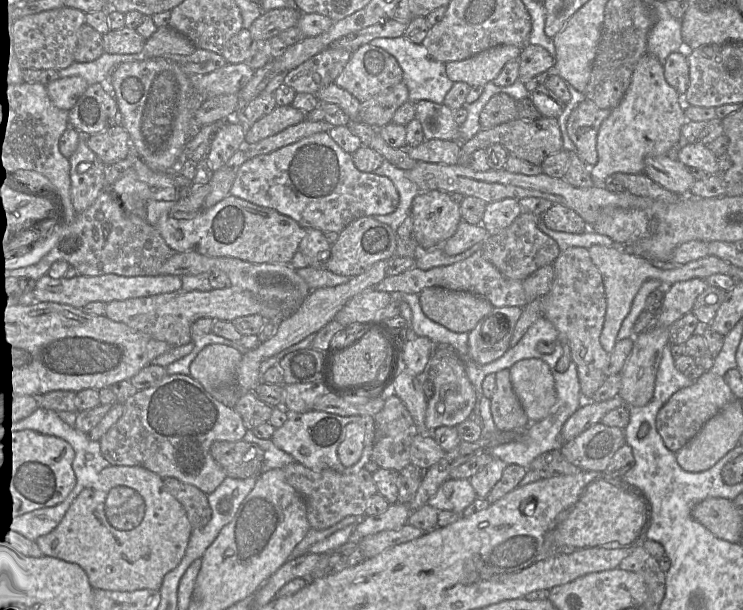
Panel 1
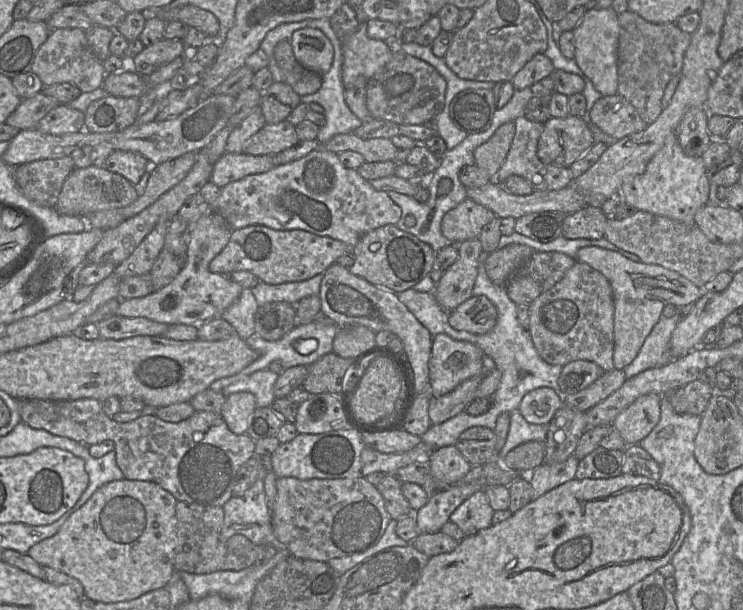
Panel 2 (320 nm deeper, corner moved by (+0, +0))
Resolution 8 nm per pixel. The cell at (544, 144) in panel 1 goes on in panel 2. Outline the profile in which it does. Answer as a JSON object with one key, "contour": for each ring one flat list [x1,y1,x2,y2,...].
{"contour":[[550,118,543,124,537,156,544,164,569,168,594,144,593,134,582,118]]}

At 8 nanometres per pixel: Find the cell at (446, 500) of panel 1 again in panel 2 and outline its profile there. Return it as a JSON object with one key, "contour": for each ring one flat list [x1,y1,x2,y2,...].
{"contour":[[485,490,472,494,462,502,450,515,450,521,455,523,466,536,492,525,494,510,489,504]]}

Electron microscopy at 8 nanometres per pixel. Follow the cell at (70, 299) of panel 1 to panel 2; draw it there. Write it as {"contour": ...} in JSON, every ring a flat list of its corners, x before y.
{"contour":[[213,209,189,224,187,252,176,278,165,287,144,297,120,300,116,315,128,318,144,317,168,325,186,324,196,328,221,318,222,313,238,299,243,287,225,275,211,272,209,265,228,244,232,230,226,220]]}

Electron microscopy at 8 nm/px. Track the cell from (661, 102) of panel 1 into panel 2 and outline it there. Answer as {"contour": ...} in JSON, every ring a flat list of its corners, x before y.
{"contour":[[671,133,644,172,623,182,620,194,626,205,634,210,694,223,697,211,709,203,709,186,710,180,703,159,686,155,678,143,676,133]]}

